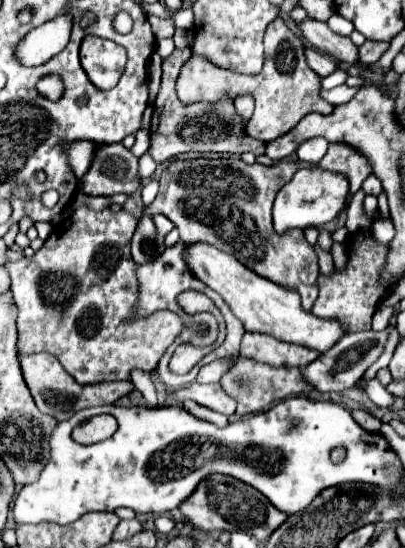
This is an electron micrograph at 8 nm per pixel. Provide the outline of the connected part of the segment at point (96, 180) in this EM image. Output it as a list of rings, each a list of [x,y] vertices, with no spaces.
[[[122,143],[100,145],[90,171],[80,179],[80,191],[86,195],[132,195],[140,189],[138,157]]]

